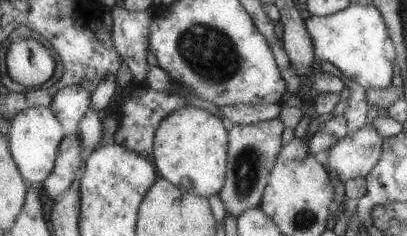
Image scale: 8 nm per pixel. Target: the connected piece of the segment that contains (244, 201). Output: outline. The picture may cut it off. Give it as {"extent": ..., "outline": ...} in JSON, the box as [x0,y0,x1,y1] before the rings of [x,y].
{"extent":[220,119,287,217],"outline":[[[282,119],[262,120],[255,124],[235,124],[231,129],[231,151],[227,184],[220,197],[227,211],[239,217],[247,209],[259,208],[263,203],[272,170],[276,167],[280,152],[283,151],[284,131],[287,125]]]}

